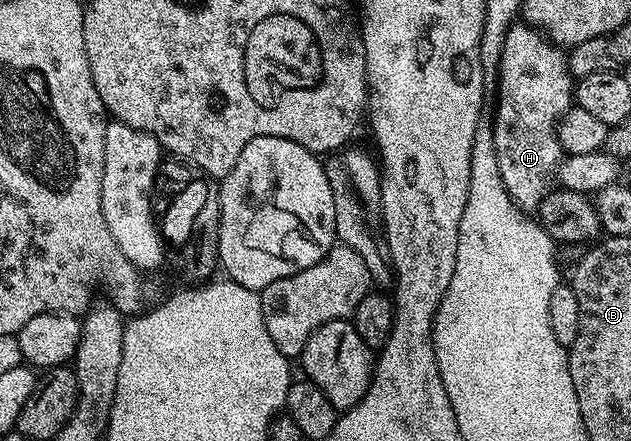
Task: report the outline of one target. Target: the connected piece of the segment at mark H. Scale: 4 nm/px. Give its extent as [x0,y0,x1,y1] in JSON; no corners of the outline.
[492,22,576,213]

